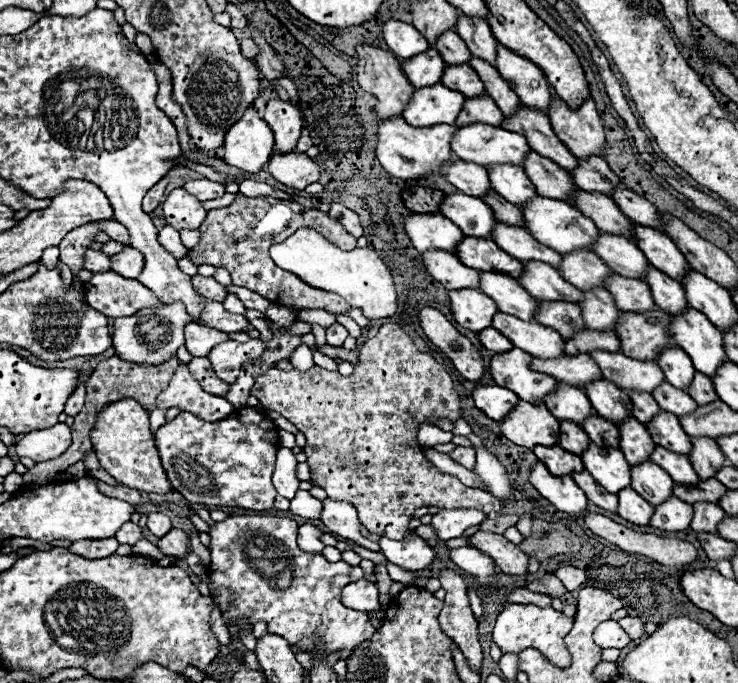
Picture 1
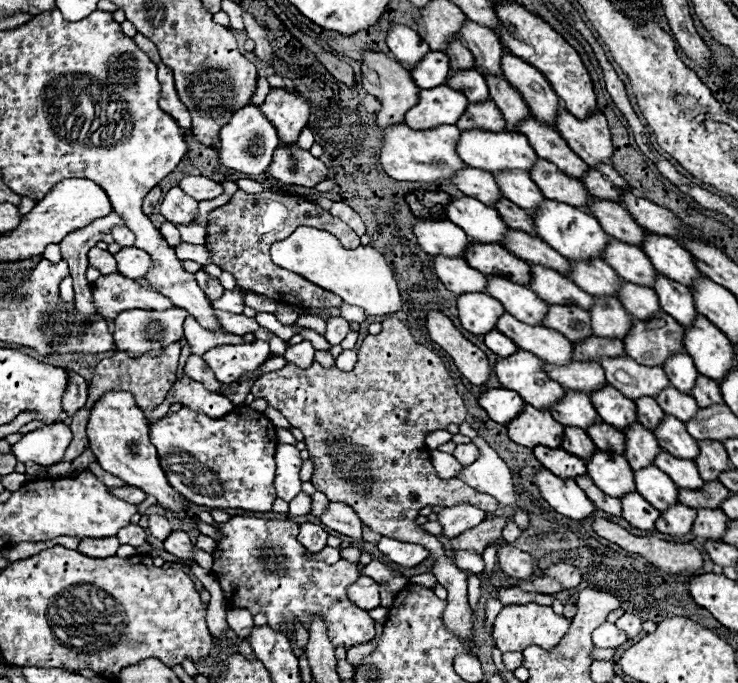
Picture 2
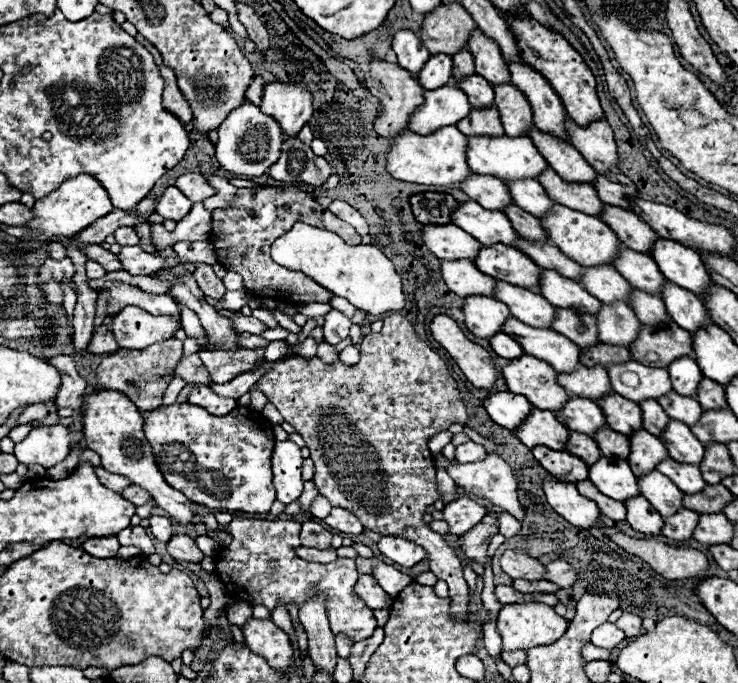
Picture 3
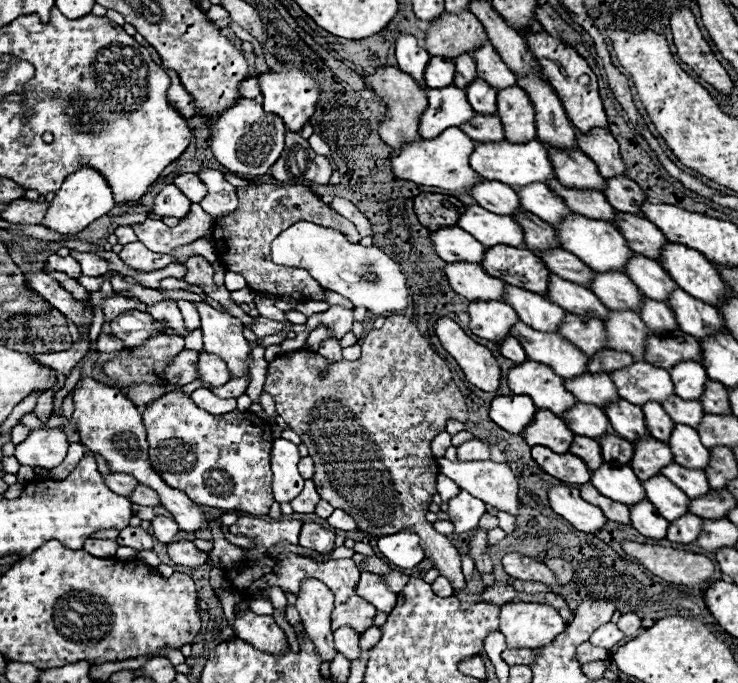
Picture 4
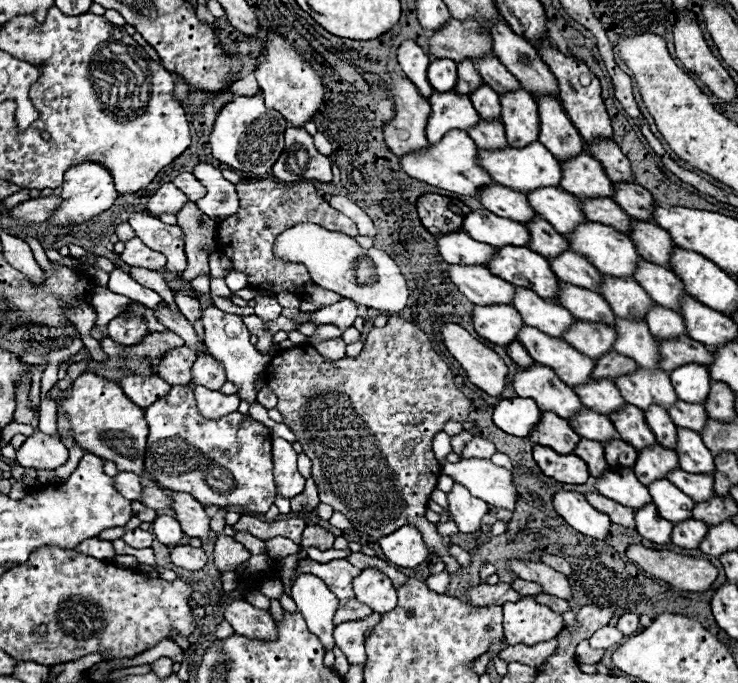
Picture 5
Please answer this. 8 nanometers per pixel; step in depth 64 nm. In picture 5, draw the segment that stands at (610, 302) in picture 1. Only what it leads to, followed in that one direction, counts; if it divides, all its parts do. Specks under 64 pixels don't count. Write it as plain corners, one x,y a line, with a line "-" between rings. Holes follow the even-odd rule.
616,316
612,328
616,330
616,342
612,346
614,352
632,358
638,366
658,368
660,356
656,350
656,340
650,334
644,320
630,320

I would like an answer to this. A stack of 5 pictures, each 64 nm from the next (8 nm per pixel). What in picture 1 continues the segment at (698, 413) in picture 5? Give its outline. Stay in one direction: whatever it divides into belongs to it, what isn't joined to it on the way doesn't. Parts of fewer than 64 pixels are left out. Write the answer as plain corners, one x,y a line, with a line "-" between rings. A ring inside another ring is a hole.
662,382
660,386
656,386
652,396
662,410
668,410
676,416
684,416
696,408
696,402
692,402
692,398
688,398
688,394
684,390
674,388
668,382

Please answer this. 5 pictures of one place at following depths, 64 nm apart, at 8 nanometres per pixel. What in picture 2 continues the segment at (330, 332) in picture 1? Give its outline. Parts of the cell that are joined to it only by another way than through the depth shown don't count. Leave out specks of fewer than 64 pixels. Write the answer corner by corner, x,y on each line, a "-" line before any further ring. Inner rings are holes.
330,318
328,320
328,326
326,326
326,340
334,346
334,344
340,344
346,334
350,332
350,326
344,318

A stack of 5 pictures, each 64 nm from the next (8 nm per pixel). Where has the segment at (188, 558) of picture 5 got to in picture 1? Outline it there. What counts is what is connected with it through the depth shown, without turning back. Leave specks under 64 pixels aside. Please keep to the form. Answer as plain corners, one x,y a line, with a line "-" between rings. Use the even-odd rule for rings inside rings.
172,528
168,534
164,534
164,538
158,540
156,546
166,556
184,556
190,548
190,540
188,540
188,534
184,530

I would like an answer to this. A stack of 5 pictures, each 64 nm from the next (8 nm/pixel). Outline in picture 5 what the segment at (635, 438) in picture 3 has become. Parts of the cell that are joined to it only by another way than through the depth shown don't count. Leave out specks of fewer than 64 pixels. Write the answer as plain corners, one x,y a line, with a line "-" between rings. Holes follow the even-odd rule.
652,444
644,450
638,452
638,460
632,466
632,470
636,472
638,480
648,486
654,480
664,478
664,474
668,474
668,470
678,468
678,458
674,450
668,450
660,444

